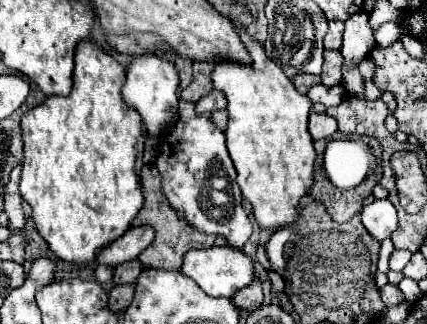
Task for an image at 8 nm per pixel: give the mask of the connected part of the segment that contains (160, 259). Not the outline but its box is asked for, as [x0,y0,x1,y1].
[132,164,216,270]

